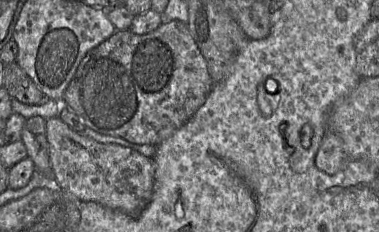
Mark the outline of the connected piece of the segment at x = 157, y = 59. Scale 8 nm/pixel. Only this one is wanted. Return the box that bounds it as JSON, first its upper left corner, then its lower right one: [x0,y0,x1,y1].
[62,21,214,145]

